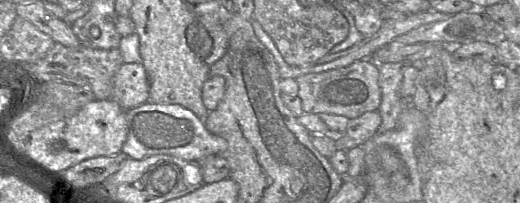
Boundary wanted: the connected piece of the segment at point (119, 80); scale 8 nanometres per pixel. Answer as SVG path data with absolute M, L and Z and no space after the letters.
M123 63L113 77L111 100L127 111L149 99L149 78L143 64Z

